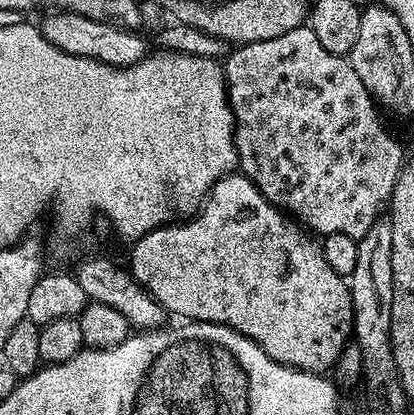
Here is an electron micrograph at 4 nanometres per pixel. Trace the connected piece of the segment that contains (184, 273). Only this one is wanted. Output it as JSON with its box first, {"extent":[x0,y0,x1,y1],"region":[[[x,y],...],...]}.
{"extent":[128,171,354,375],"region":[[[235,171],[229,177],[222,177],[210,188],[201,209],[189,219],[161,225],[159,229],[154,229],[151,233],[145,233],[142,237],[137,238],[133,242],[134,250],[130,253],[128,272],[139,285],[143,285],[149,291],[156,301],[162,304],[167,314],[179,313],[182,316],[179,318],[182,319],[210,321],[213,325],[227,325],[240,335],[255,341],[273,361],[278,361],[281,365],[288,365],[291,369],[302,369],[306,373],[322,375],[337,366],[342,348],[351,340],[354,312],[352,311],[349,284],[340,275],[336,275],[336,271],[332,271],[332,267],[328,267],[328,259],[324,259],[321,244],[313,236],[310,238],[305,235],[310,236],[304,232],[303,226],[291,220],[268,199],[264,199],[264,195],[260,195],[260,191],[252,182],[243,177],[241,172]]]}

